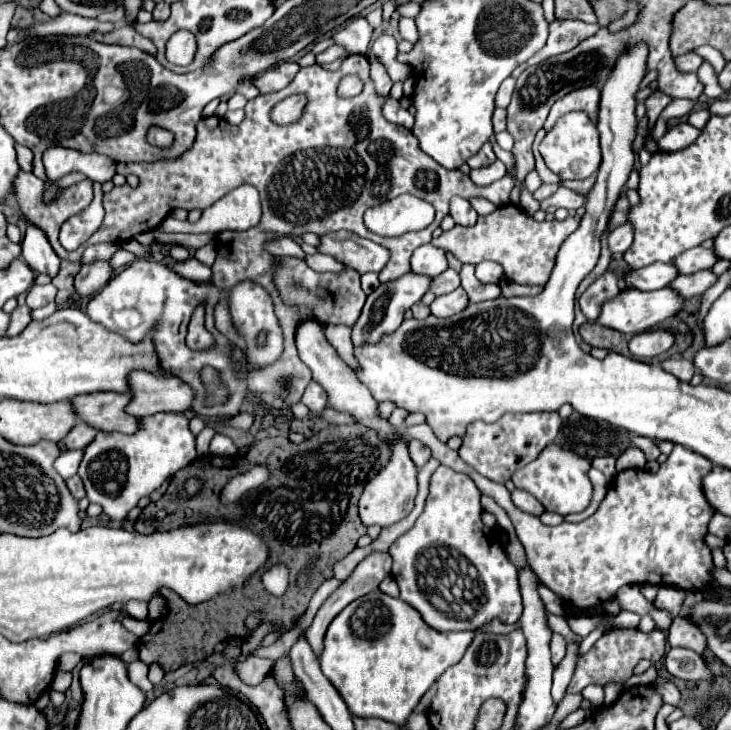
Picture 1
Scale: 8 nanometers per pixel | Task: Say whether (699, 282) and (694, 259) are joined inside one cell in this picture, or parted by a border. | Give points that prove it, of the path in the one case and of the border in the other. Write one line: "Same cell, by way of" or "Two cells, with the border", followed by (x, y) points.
Two cells, with the border (681, 274), (691, 275), (697, 273), (698, 271), (708, 269), (712, 270)

